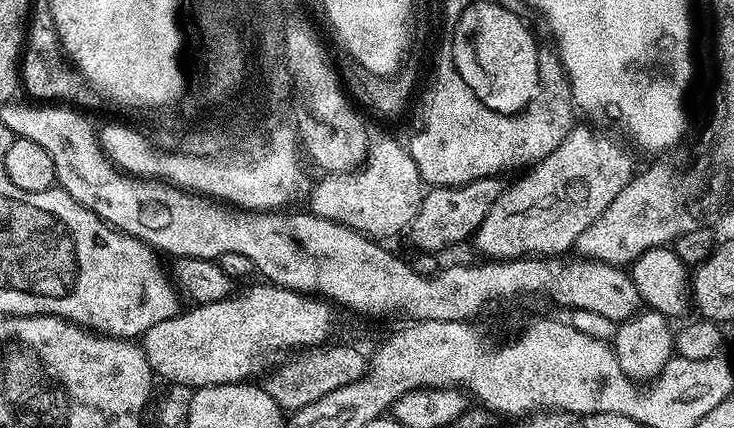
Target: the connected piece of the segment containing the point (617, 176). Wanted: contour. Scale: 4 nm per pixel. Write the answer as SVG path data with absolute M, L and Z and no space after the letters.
M577 123L566 134L566 138L562 138L562 142L552 151L549 156L542 158L536 164L531 165L523 173L524 176L517 184L509 183L505 187L504 192L498 198L498 202L494 202L494 206L490 208L490 214L486 214L486 218L480 223L480 231L478 233L478 241L484 247L485 257L495 258L496 260L514 260L522 256L560 256L567 248L571 249L576 243L576 239L582 235L588 226L590 226L598 217L603 214L608 206L614 202L614 198L618 198L618 194L622 194L622 190L627 186L634 175L634 167L632 168L632 160L628 157L628 152L616 140L611 140L604 132L595 132L588 124Z

